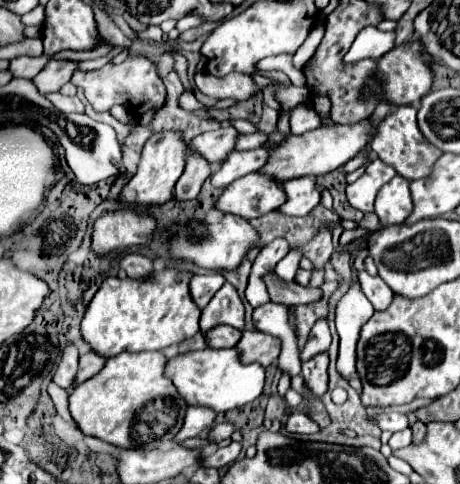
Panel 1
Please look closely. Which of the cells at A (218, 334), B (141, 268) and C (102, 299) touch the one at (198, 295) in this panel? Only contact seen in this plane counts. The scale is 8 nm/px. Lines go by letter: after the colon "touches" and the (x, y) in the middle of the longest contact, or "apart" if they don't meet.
A: apart
B: apart
C: touches (191, 295)

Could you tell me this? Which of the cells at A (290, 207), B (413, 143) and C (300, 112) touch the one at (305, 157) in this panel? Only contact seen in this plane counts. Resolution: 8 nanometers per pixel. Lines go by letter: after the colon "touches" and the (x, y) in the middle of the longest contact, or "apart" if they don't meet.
A: touches (299, 177)
B: touches (372, 134)
C: touches (306, 132)

